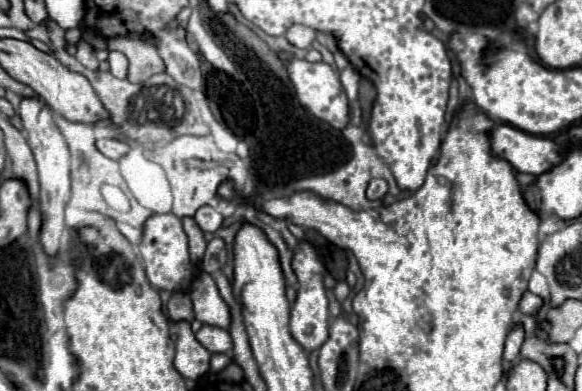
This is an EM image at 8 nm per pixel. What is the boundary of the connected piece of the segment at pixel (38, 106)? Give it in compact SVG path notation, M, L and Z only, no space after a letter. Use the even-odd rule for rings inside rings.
M21 98L21 106L19 106L19 116L27 134L27 142L33 150L37 168L39 168L39 182L41 182L41 196L39 196L39 206L43 212L43 226L41 226L41 246L49 256L55 256L59 252L59 238L61 232L65 228L63 222L63 210L65 204L69 200L71 194L71 182L69 182L69 150L65 144L63 134L59 132L59 128L55 126L51 108L41 102L39 98Z

